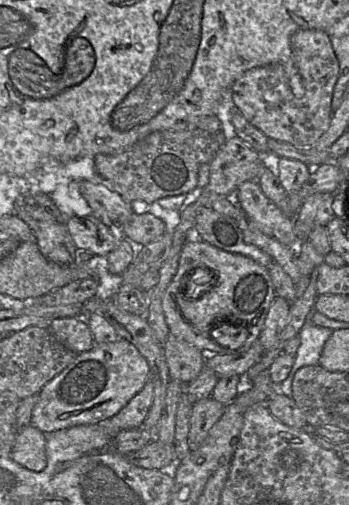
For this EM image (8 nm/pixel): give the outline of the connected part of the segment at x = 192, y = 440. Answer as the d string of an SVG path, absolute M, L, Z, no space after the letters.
M208 397L193 404L188 442L190 450L197 449L214 424L221 418L226 405Z

